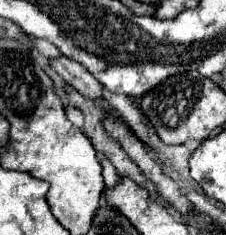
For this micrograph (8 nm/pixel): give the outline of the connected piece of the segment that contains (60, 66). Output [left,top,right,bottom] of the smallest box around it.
[50,58,104,100]

